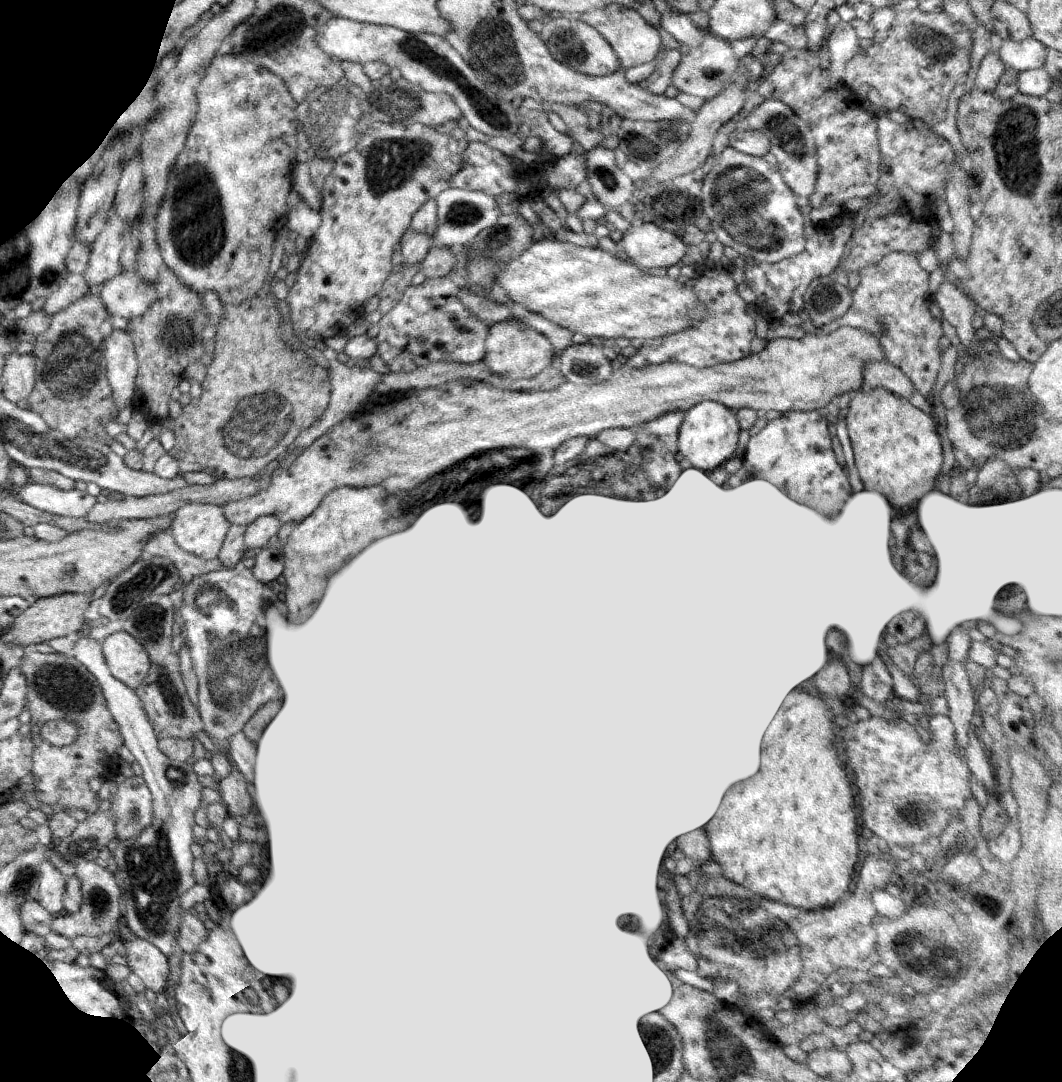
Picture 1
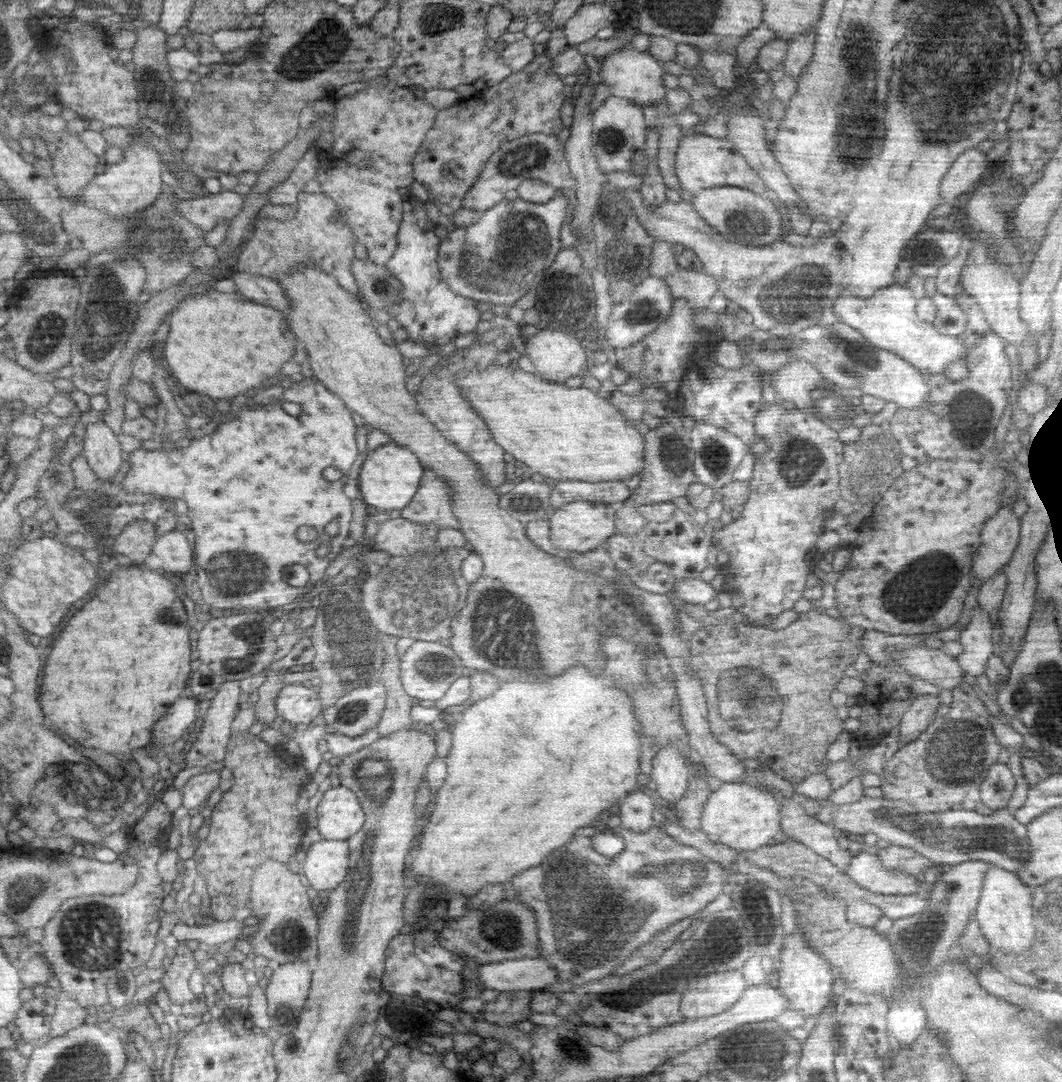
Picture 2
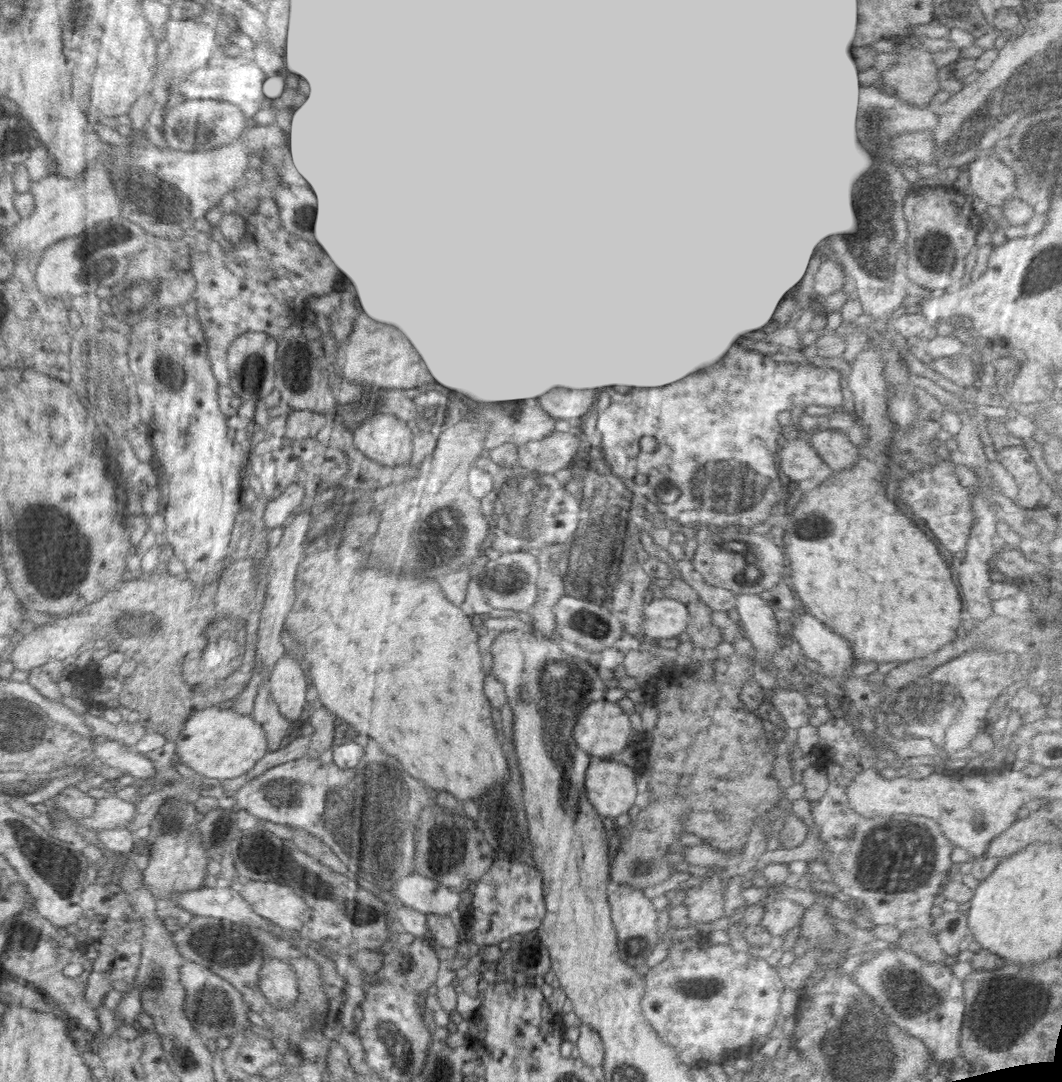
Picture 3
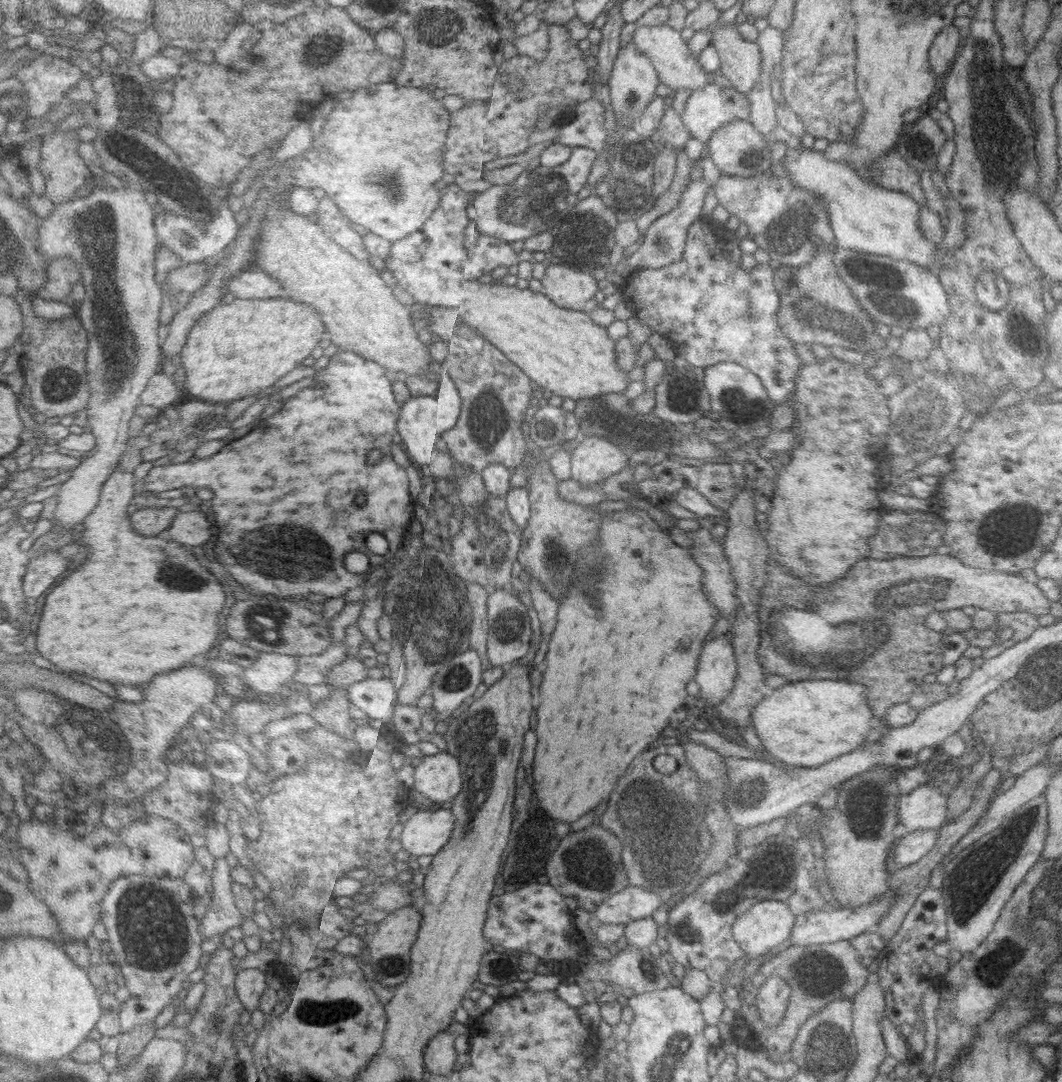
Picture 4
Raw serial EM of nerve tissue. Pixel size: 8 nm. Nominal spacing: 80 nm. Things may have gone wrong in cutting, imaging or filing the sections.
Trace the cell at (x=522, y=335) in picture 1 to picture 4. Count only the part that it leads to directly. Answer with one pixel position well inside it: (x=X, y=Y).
(x=594, y=459)

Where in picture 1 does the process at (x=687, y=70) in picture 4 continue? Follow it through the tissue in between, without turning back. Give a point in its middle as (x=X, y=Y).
(x=733, y=14)

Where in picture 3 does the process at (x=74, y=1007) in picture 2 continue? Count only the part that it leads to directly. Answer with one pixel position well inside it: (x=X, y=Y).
(x=919, y=943)

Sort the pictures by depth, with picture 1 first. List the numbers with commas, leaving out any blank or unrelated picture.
1, 2, 3, 4

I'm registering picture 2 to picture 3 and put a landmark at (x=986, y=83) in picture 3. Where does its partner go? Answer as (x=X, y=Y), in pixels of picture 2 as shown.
(x=9, y=163)

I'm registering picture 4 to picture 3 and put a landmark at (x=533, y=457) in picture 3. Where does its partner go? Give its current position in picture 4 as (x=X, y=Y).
(x=472, y=478)

